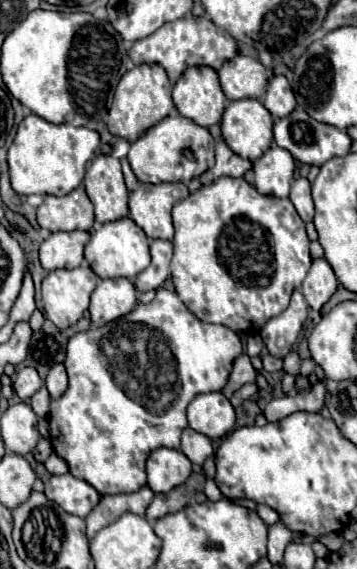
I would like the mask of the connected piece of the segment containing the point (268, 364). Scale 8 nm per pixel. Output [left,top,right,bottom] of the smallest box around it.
[261,353,283,372]

